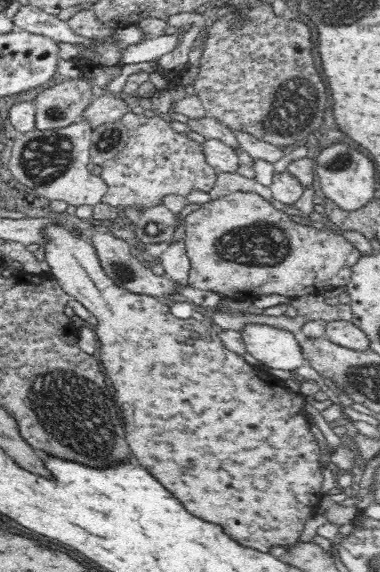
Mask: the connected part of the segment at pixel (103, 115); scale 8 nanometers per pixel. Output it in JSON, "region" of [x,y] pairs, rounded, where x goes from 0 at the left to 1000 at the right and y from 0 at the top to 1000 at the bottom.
{"region":[[[282,161],[229,187],[216,203],[226,203],[245,226],[266,220],[266,215],[313,212],[342,196],[329,173],[316,164]]]}

